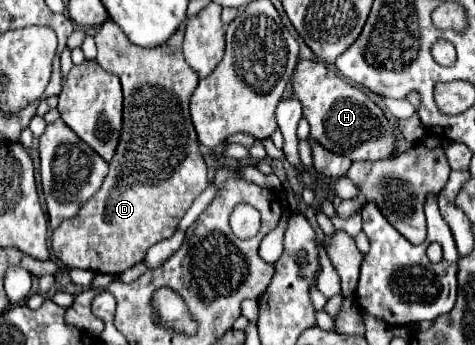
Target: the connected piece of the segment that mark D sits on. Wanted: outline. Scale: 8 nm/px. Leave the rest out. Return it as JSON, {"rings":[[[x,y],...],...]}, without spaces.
{"rings":[[[115,22],[103,24],[95,36],[99,66],[119,76],[121,80],[125,96],[125,108],[123,108],[125,124],[121,132],[121,142],[117,146],[113,162],[109,164],[109,174],[97,196],[93,196],[93,200],[89,200],[75,218],[65,220],[57,230],[53,230],[51,248],[65,268],[83,268],[99,274],[121,274],[127,268],[139,264],[145,258],[149,246],[175,234],[181,218],[185,216],[193,200],[209,184],[205,160],[199,152],[197,134],[189,116],[189,98],[199,80],[197,74],[185,62],[181,52],[183,28],[185,22],[163,48],[141,48],[131,44]]]}

